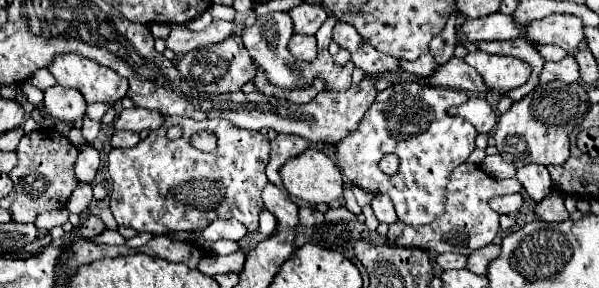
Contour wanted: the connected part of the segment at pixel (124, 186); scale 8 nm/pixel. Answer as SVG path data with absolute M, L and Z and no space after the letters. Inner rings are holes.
M167 117L167 125L151 131L147 139L139 141L131 149L111 149L107 171L113 181L113 191L109 199L111 213L117 225L127 225L137 231L149 231L153 235L163 235L171 231L201 231L215 219L239 219L249 231L259 229L259 213L263 209L261 191L267 185L265 165L269 161L269 141L259 131L249 131L235 127L225 119L205 119L193 121L189 117ZM171 125L181 125L183 135L179 139L167 139L167 129ZM207 129L217 133L217 149L213 153L201 153L191 147L191 133Z

